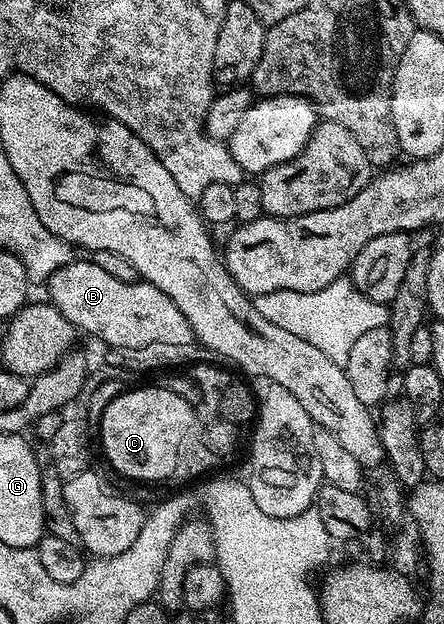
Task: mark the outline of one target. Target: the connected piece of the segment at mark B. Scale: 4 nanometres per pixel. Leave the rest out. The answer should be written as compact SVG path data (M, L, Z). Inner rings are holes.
M72 260L65 264L65 268L53 272L53 276L47 279L45 289L51 293L51 305L75 325L76 331L83 333L84 330L100 338L108 347L140 348L150 343L189 344L196 341L189 320L181 316L181 308L177 308L165 292L142 280L116 280L89 260Z

